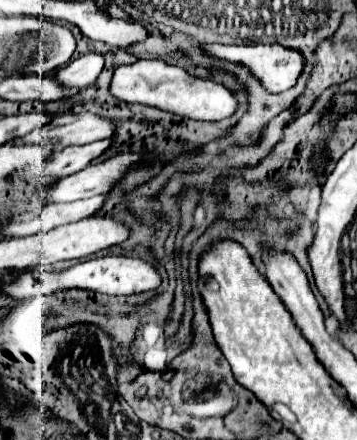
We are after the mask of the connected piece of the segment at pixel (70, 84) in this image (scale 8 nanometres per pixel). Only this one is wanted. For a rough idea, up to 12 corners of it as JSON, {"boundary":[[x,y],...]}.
{"boundary":[[85,53],[57,71],[67,89],[97,83],[103,53]]}

